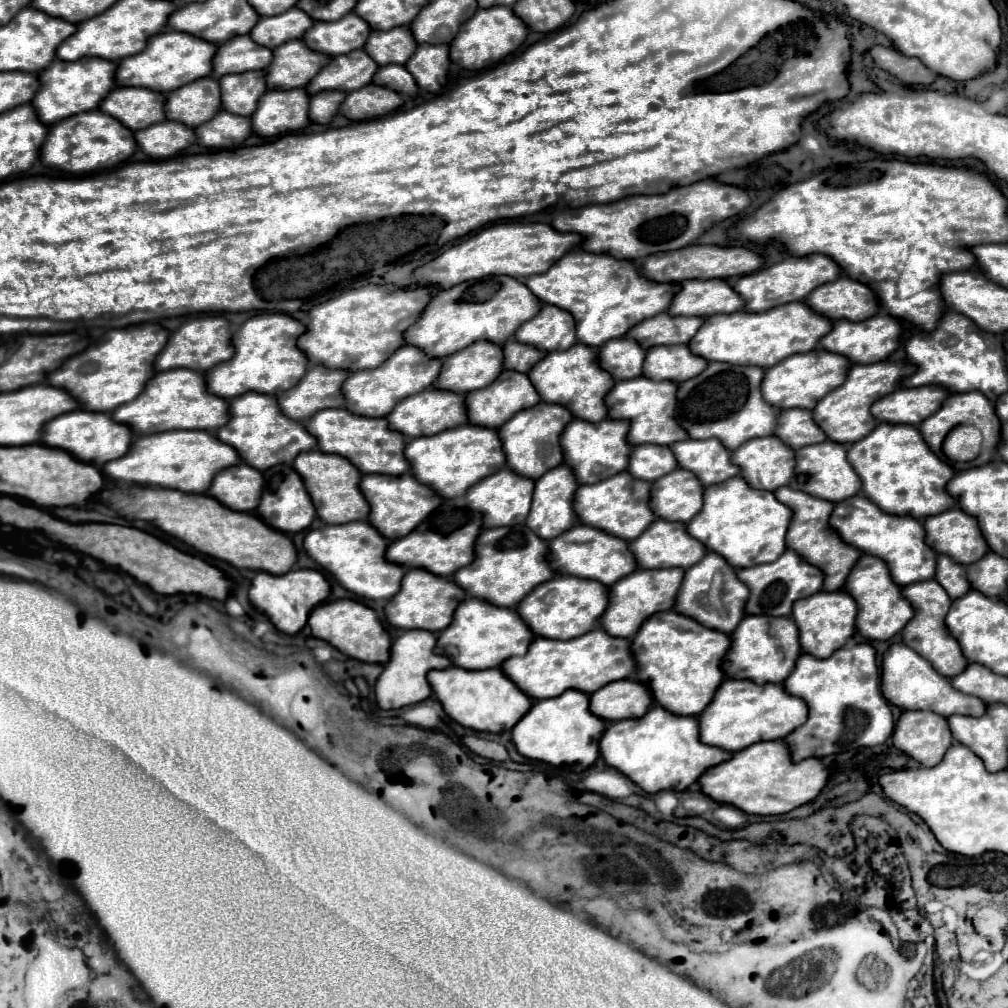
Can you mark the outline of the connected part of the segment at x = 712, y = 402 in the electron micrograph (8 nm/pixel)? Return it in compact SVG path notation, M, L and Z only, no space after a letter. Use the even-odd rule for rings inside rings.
M708 363L708 367L700 375L678 383L678 407L674 419L678 421L678 425L682 425L682 429L686 429L690 439L714 437L728 451L734 451L748 439L772 435L778 421L778 409L762 399L762 373L764 371L758 367Z

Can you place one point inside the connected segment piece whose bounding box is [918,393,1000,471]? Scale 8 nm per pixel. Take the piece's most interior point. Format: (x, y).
(974, 409)

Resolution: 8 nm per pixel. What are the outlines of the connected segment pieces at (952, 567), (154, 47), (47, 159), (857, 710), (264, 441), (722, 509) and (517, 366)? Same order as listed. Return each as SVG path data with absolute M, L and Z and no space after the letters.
M942 555L936 557L934 579L946 589L946 593L948 593L950 599L962 597L962 593L970 591L970 583L966 579L964 567L958 565L958 563L954 563L954 561L950 561L950 557L942 557Z
M164 29L146 41L142 53L124 57L116 67L116 83L120 87L146 87L150 91L168 93L190 81L210 75L210 61L214 57L216 45L208 41L198 41L198 37L186 37L186 33L174 33L172 29Z
M100 109L78 113L74 117L62 119L48 129L46 141L40 147L40 161L48 167L56 167L66 173L90 173L90 171L106 171L126 161L136 149L134 133L126 129L114 117L102 113Z
M868 643L842 647L828 659L816 659L802 653L782 687L788 695L800 697L808 705L806 723L784 737L784 743L790 747L792 761L808 757L826 759L844 751L874 747L892 735L892 711L880 693L876 653Z
M246 393L242 397L236 397L228 405L230 405L230 409L228 409L230 419L214 435L222 443L232 445L238 451L238 455L242 457L242 461L246 465L254 465L254 469L258 469L258 471L266 471L278 463L290 465L298 453L312 451L316 445L314 437L306 433L302 423L290 421L288 417L284 417L280 413L276 399L270 395Z
M738 475L704 489L704 505L698 515L686 523L688 535L698 539L708 551L726 559L734 569L776 561L786 551L786 525L790 509L782 505L774 493L750 489Z
M512 339L506 341L502 347L504 347L504 369L514 369L520 373L528 373L544 357L544 353L538 351L536 347Z

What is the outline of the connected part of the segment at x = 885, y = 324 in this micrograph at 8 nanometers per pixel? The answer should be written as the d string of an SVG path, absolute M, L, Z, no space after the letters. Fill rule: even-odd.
M878 313L860 323L842 319L842 321L832 323L832 331L820 339L820 345L830 353L844 355L850 363L878 363L896 351L896 347L900 343L900 331L902 329L900 329L898 321L886 313Z

